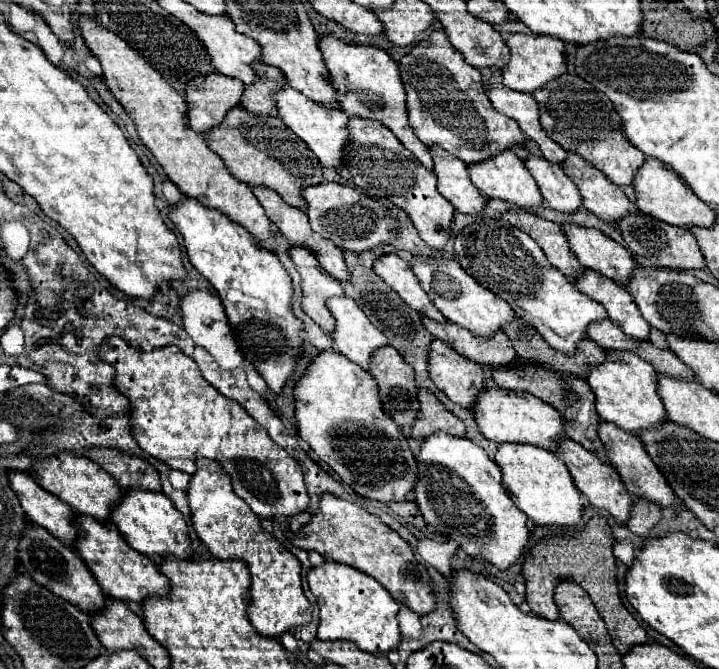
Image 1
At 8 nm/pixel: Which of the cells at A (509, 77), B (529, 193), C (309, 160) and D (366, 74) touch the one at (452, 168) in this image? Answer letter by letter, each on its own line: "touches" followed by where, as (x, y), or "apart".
A: apart
B: touches (474, 183)
C: apart
D: touches (432, 159)

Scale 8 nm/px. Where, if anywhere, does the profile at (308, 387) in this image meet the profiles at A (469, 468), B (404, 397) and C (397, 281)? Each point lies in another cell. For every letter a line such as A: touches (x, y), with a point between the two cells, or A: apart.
A: touches (417, 477)
B: touches (381, 400)
C: apart

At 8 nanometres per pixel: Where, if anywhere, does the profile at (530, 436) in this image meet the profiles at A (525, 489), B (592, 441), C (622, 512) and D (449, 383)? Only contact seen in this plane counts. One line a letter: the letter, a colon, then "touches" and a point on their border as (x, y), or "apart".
A: touches (528, 443)
B: touches (542, 401)
C: touches (559, 442)
D: touches (477, 397)

